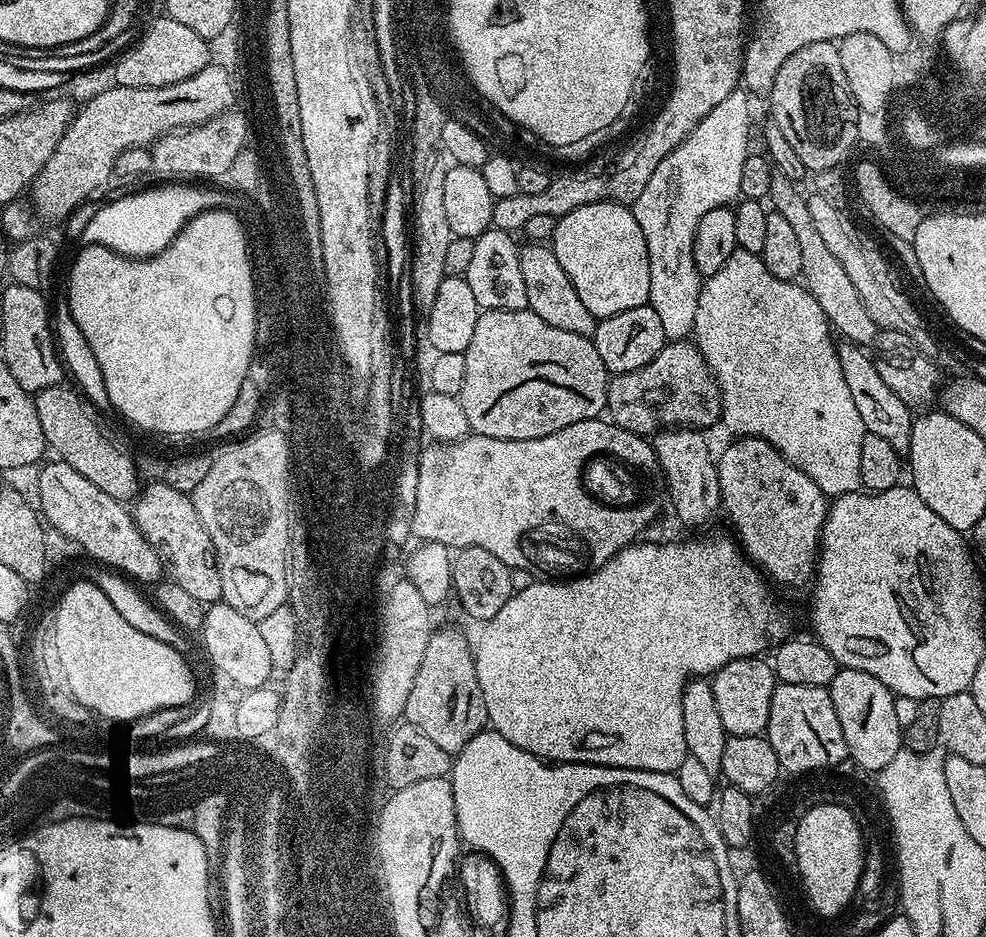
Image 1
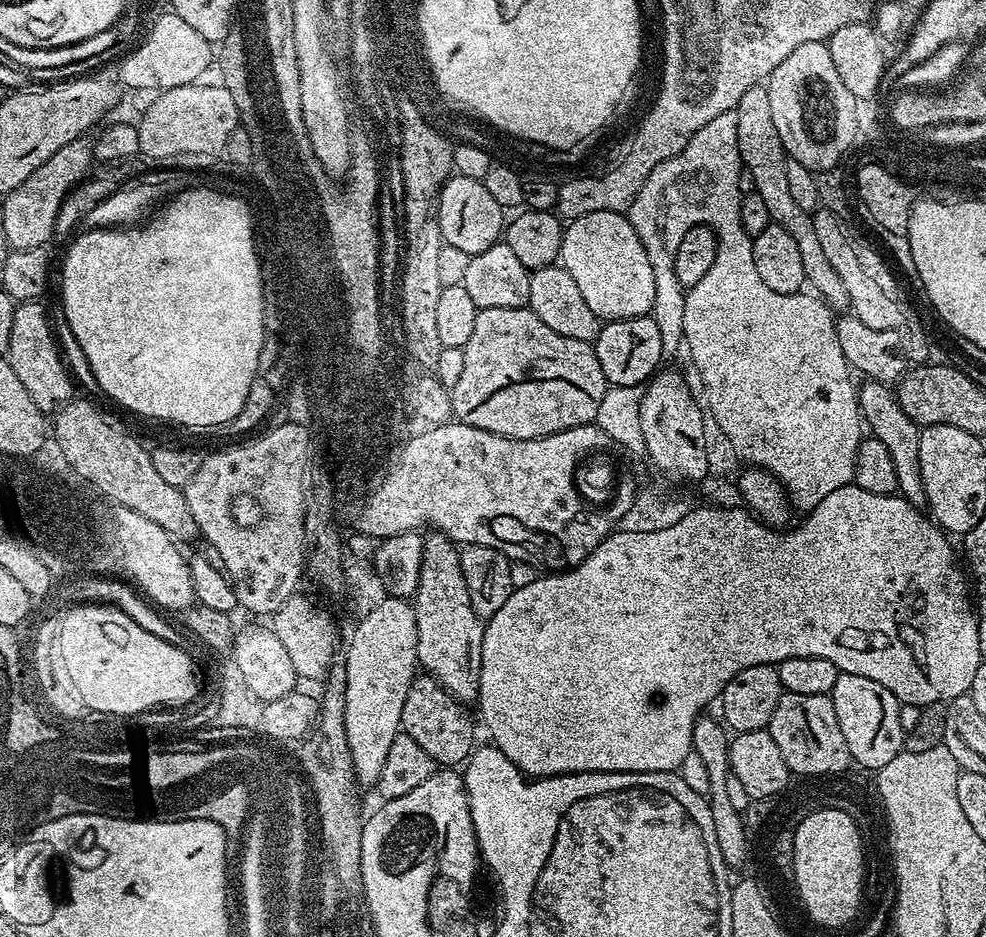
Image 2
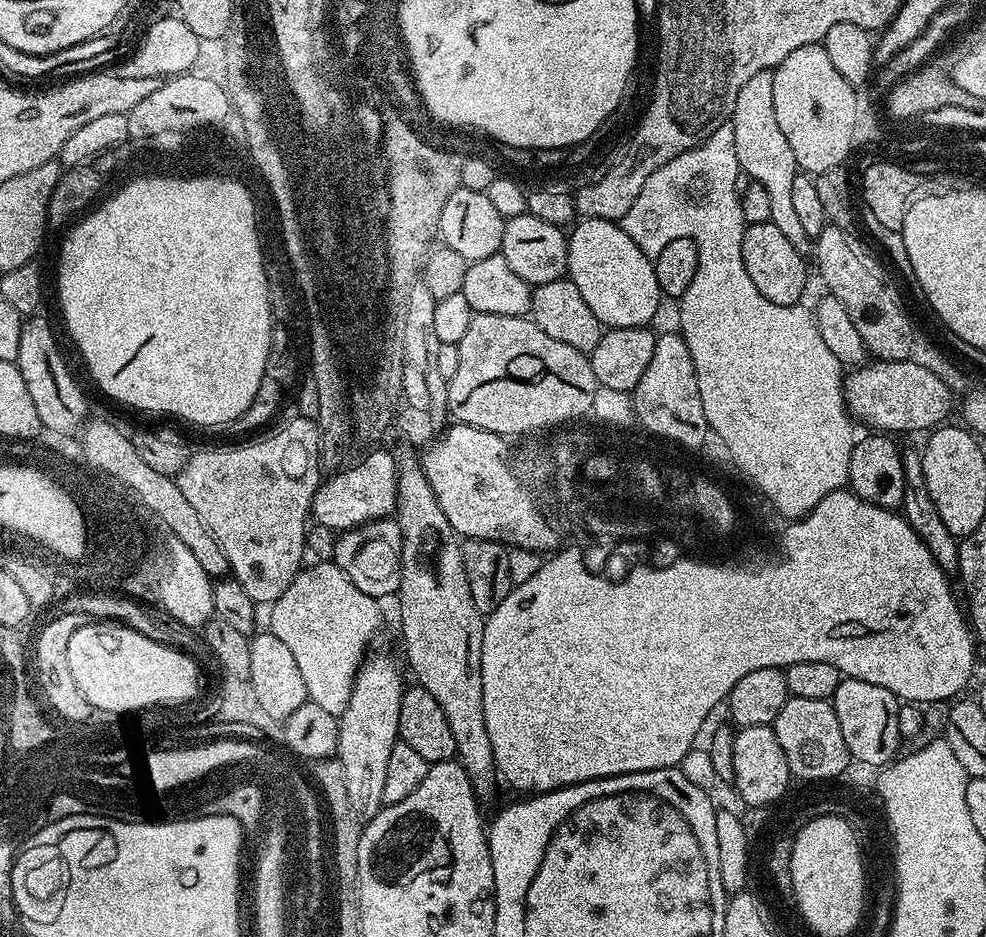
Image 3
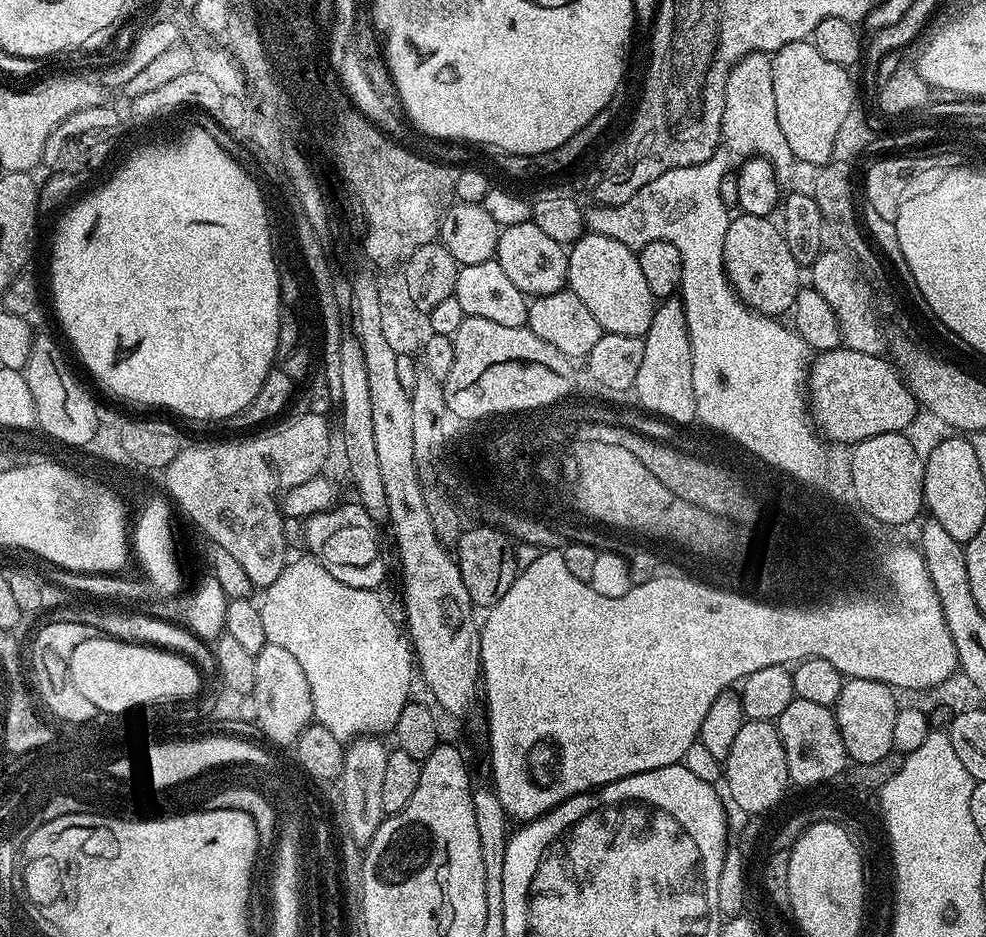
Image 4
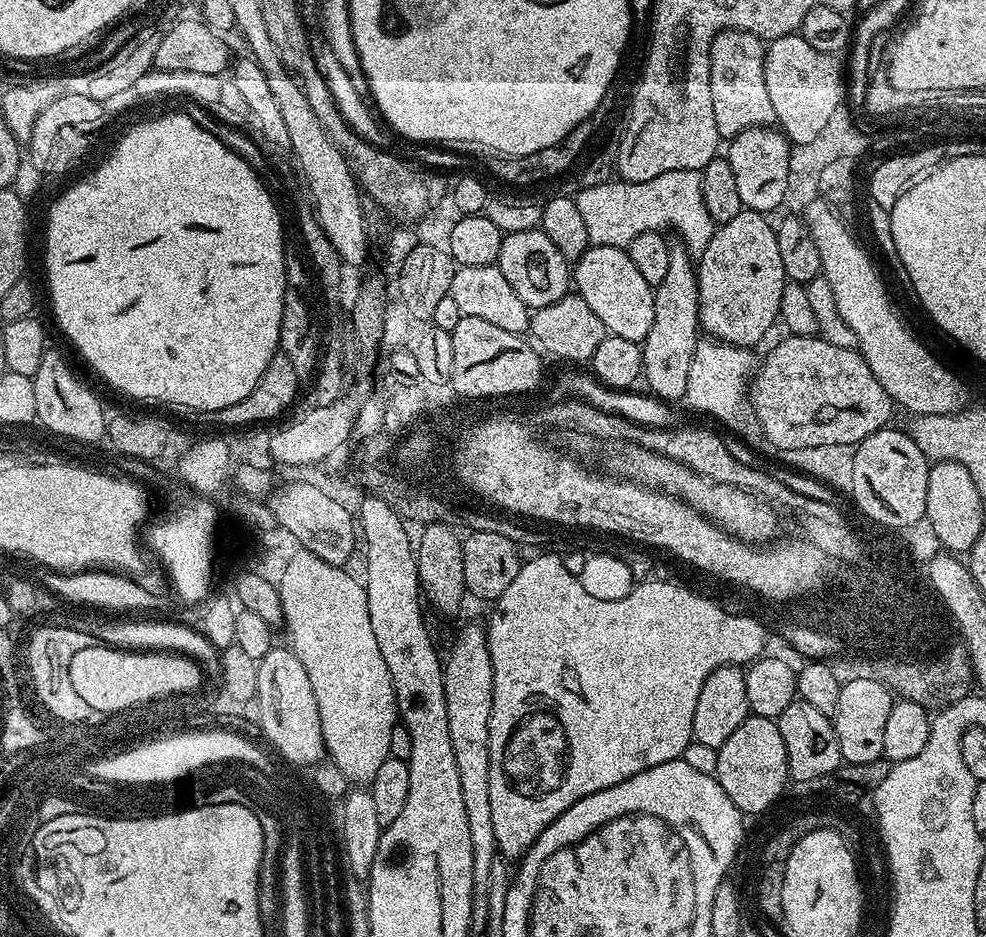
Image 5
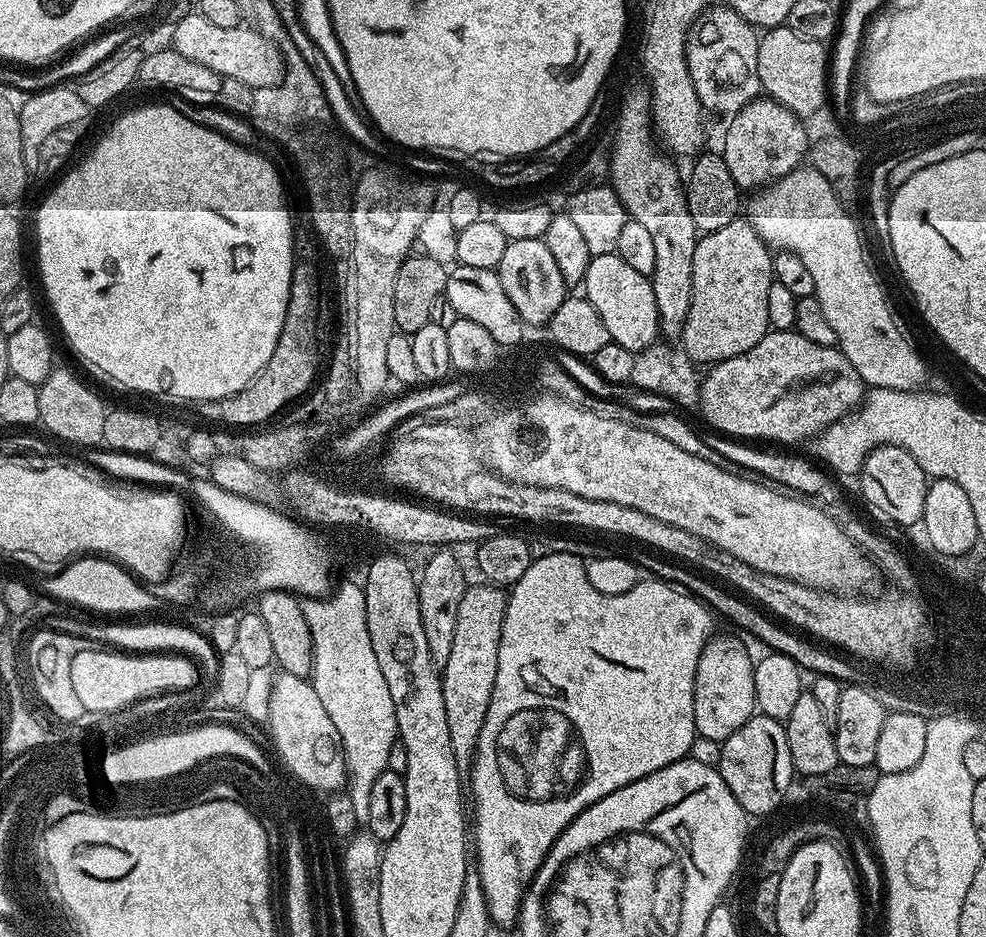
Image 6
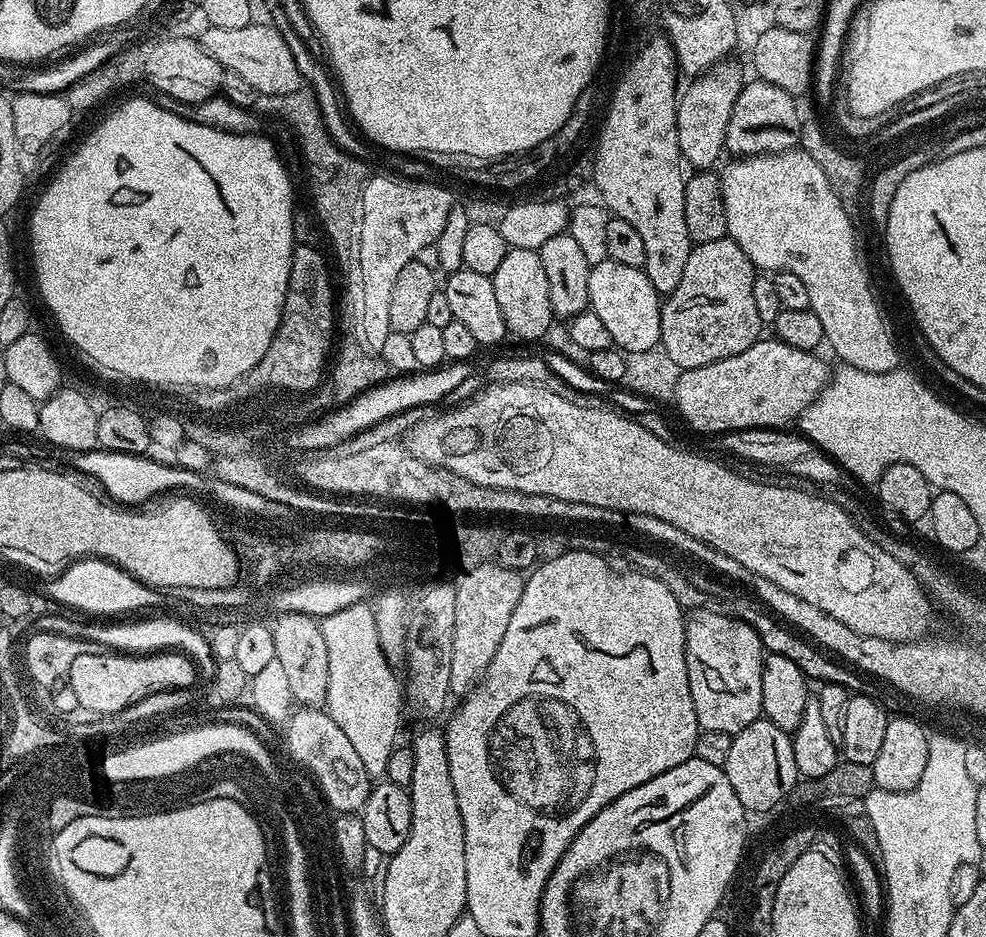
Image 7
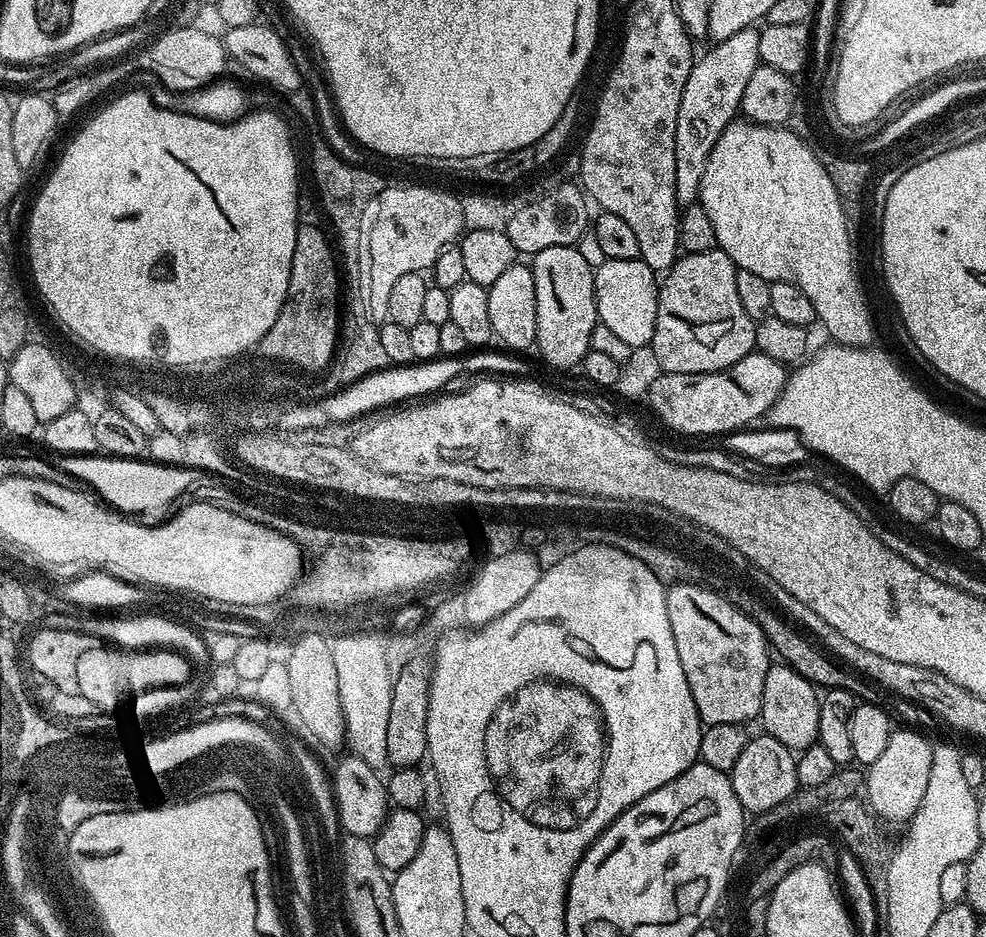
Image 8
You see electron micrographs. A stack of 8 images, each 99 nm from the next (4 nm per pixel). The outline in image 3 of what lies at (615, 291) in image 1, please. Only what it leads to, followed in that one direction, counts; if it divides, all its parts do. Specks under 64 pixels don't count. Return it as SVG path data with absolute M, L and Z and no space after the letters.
M581 219L572 230L568 236L567 275L574 286L578 286L578 294L586 298L586 306L594 310L601 325L608 328L651 325L662 301L655 263L634 244L617 221Z

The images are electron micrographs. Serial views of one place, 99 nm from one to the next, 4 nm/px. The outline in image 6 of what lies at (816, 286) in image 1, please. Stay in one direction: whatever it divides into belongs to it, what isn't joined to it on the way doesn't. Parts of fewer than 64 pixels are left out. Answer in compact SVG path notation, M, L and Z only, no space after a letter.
M709 7L692 25L684 42L684 61L705 113L717 112L723 118L731 118L761 95L759 45L757 29L733 8Z

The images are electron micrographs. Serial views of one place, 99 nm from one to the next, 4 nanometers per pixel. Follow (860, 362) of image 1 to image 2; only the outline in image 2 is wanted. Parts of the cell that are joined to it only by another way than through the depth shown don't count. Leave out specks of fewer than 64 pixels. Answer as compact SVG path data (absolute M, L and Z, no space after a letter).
M865 379L863 383L858 388L860 415L867 431L868 428L872 431L869 432L871 439L882 442L882 446L886 446L890 453L894 462L894 475L898 477L896 486L899 495L916 508L927 509L926 486L922 486L922 462L918 458L921 425L915 424L910 414L902 410L902 406L896 401L895 391L889 385L870 379Z

